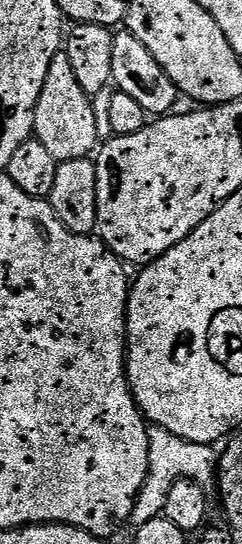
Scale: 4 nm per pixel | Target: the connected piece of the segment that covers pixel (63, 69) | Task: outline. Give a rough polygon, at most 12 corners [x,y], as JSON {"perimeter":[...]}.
{"perimeter":[[67,53],[36,105],[35,141],[57,163],[101,145],[93,99]]}

